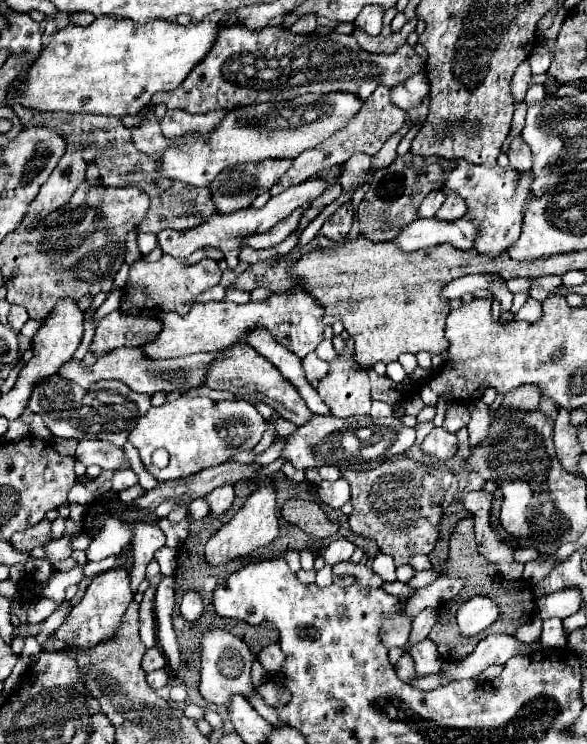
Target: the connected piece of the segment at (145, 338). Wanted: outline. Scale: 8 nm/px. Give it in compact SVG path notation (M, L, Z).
M115 310L97 322L97 330L95 330L93 342L83 358L83 364L91 366L97 358L101 358L103 354L107 354L109 350L115 350L119 346L137 346L139 348L139 346L151 342L159 330L161 330L159 318L121 314L119 310Z

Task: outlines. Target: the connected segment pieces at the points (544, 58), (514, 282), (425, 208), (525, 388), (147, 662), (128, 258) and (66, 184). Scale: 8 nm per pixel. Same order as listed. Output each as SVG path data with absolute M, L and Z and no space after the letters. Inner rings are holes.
M541 46L537 48L537 54L531 54L529 56L529 64L531 64L531 72L533 74L543 74L549 70L549 64L551 64L551 48L549 46Z
M513 278L508 280L506 284L510 292L513 294L518 292L529 294L529 288L531 287L530 281L525 278Z
M433 190L425 196L425 200L421 202L419 210L417 210L417 216L419 218L433 218L435 212L441 208L441 204L445 202L445 196L441 194L441 190Z
M523 384L515 390L511 390L509 394L505 394L503 406L515 408L515 410L535 410L539 406L539 400L541 400L541 394L539 394L537 386Z
M157 646L149 648L149 650L143 654L143 662L141 662L141 666L143 666L143 670L145 670L145 672L161 670L165 664L167 664L167 660L165 660L163 652L161 652Z
M137 232L129 234L129 238L125 240L125 262L129 262L129 264L141 258L141 252L137 248L137 242L135 242L135 236L137 236Z
M69 142L67 152L59 160L57 168L53 170L49 180L41 186L37 198L31 202L23 218L23 226L35 226L51 210L57 210L65 202L69 202L71 194L79 188L79 184L85 182L85 170L87 162L83 160L83 146Z

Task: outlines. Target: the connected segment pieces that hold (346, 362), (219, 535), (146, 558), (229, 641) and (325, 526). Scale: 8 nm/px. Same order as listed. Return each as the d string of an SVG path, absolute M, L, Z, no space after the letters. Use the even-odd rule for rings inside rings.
M339 352L329 362L329 374L319 381L316 390L321 400L331 408L333 416L349 418L369 414L369 374L359 368L355 352Z
M263 484L247 498L243 508L209 538L205 546L205 558L211 566L225 564L233 558L249 556L253 550L269 544L277 534L279 534L279 524L277 524L277 508L275 508L275 488L273 484Z
M131 522L127 524L133 532L131 548L133 548L133 570L131 570L131 590L137 592L137 586L145 578L145 568L151 562L153 554L165 546L165 534L159 526L147 524L147 522Z
M213 628L207 630L201 638L201 684L199 684L199 692L203 696L203 700L213 702L217 706L227 706L229 698L233 694L241 694L247 696L253 692L253 684L251 684L251 662L253 656L247 648L247 644L229 634L227 630L221 628Z
M287 500L287 504L281 508L281 516L315 538L327 538L337 532L337 524L327 518L317 502Z

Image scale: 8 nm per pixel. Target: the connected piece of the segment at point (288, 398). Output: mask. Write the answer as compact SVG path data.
M235 342L227 350L221 350L221 356L209 364L209 370L205 372L205 386L213 390L229 390L237 398L243 400L263 400L271 408L277 410L277 414L297 426L303 426L305 422L311 420L313 412L307 408L305 400L299 396L299 392L293 388L289 380L281 376L281 372L261 354L257 354L249 344L245 342Z

